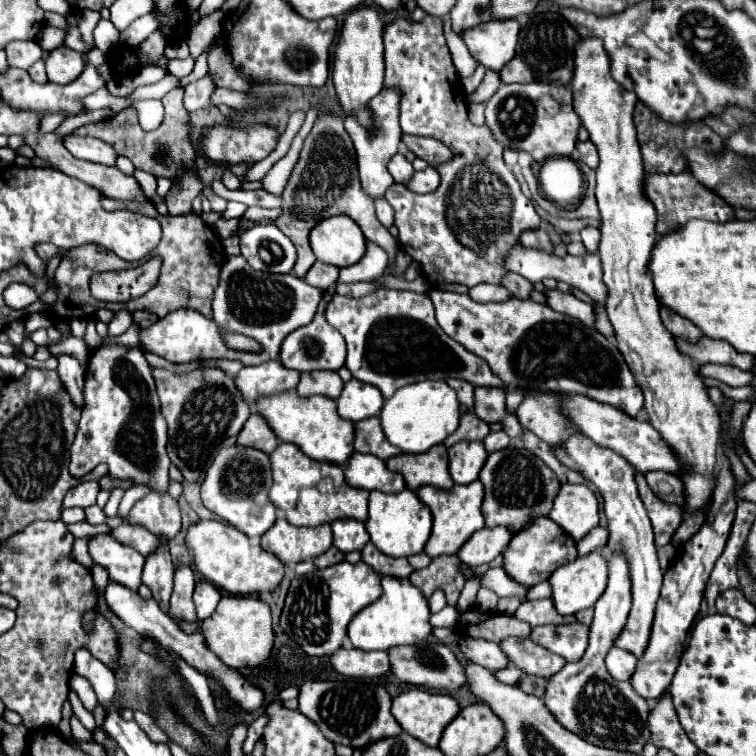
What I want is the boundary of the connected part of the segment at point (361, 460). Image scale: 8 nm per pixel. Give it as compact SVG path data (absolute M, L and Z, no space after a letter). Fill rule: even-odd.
M354 452L348 464L344 466L344 476L354 488L374 486L368 490L380 490L386 494L396 494L406 488L404 476L400 472L390 472L386 464L372 454Z

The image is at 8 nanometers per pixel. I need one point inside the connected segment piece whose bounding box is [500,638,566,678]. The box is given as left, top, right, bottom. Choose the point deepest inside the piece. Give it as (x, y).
(532, 659)

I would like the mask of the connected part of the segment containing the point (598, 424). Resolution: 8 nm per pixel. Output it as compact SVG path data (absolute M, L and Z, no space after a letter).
M564 396L562 410L580 426L580 430L594 440L598 446L610 448L624 456L638 472L650 472L650 470L664 470L670 474L682 474L684 464L678 460L678 456L672 452L672 448L662 440L662 436L652 428L648 420L630 418L626 412L620 412L614 406L590 400L586 396Z

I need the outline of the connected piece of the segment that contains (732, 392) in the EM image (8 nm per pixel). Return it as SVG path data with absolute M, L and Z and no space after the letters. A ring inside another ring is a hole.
M702 377L702 379L707 387L716 387L720 389L725 396L734 401L750 401L754 395L755 388L751 385L733 388L712 378Z

